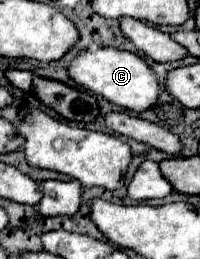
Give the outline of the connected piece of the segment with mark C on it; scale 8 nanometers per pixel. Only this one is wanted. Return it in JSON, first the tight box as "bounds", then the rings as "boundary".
{"bounds":[67,46,159,112],"boundary":[[[101,46],[97,52],[91,48],[81,50],[81,54],[77,54],[67,66],[67,74],[71,80],[75,80],[91,94],[99,94],[111,104],[131,112],[143,112],[151,108],[159,96],[157,78],[151,72],[151,68],[145,64],[145,60],[133,52],[125,52],[109,46]]]}

